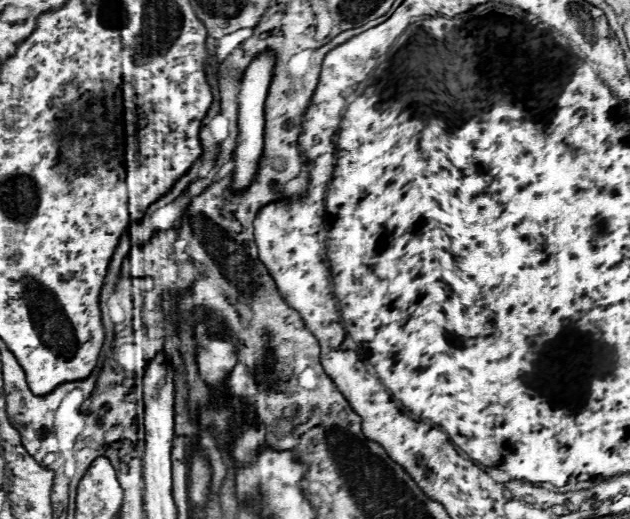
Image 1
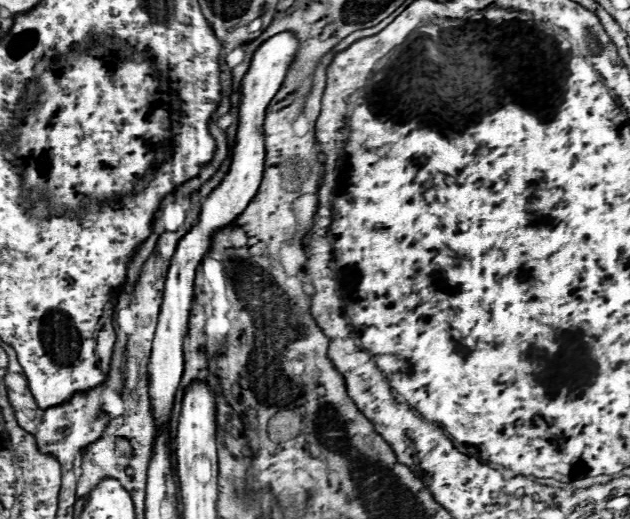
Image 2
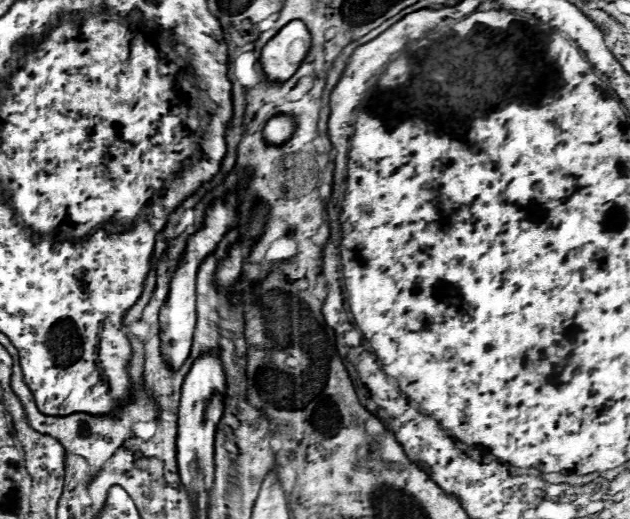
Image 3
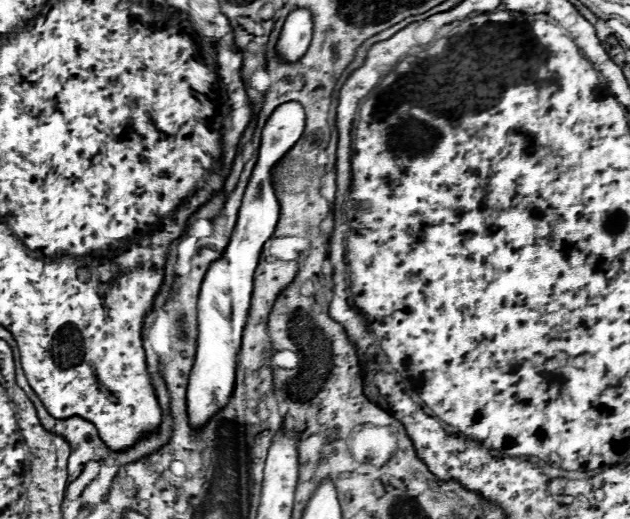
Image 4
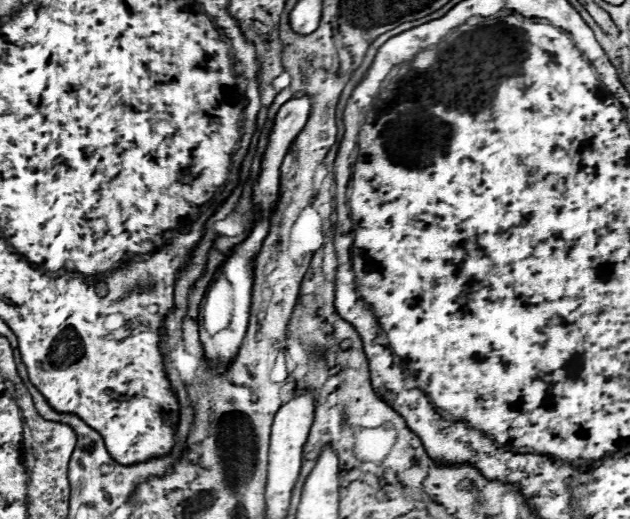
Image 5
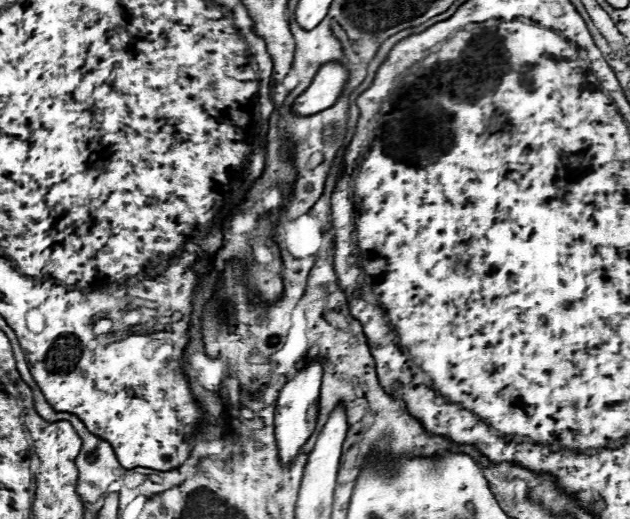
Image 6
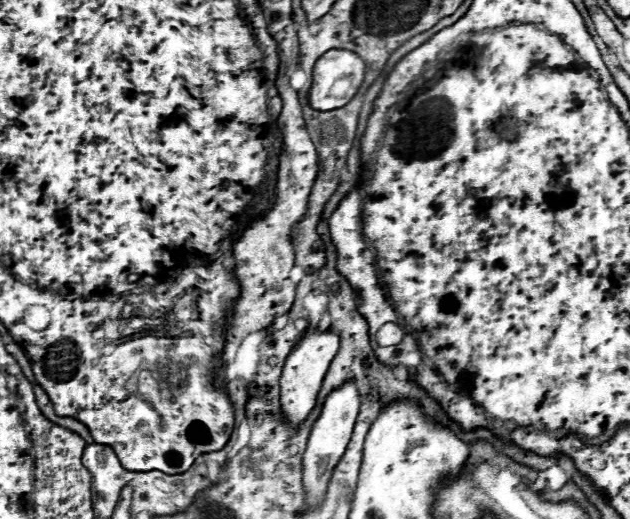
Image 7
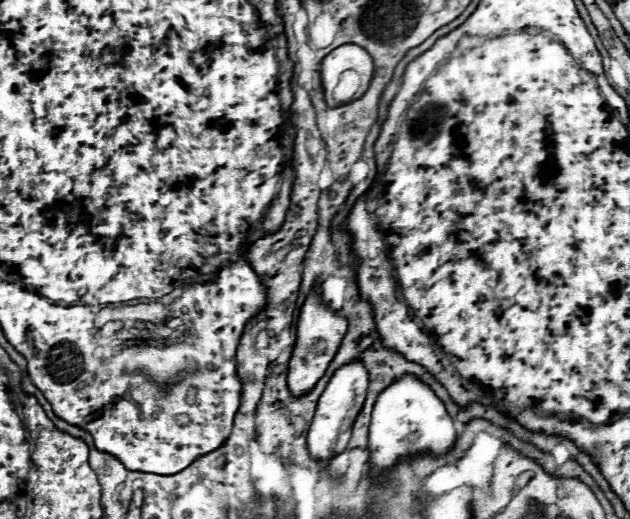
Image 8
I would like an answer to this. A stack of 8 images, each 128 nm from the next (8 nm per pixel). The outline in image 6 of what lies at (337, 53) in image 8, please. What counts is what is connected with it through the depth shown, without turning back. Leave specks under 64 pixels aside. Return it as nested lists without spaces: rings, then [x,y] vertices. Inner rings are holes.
[[[338,62],[324,64],[314,76],[310,88],[302,92],[298,100],[294,100],[292,112],[296,116],[310,116],[330,108],[338,100],[346,80],[348,80],[348,72],[342,64]]]

